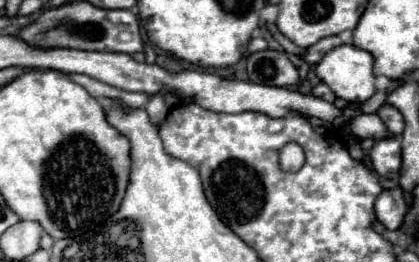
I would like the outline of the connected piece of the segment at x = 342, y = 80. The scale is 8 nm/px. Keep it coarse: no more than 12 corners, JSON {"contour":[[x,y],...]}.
{"contour":[[354,45],[328,51],[316,75],[340,99],[374,95],[372,55]]}

